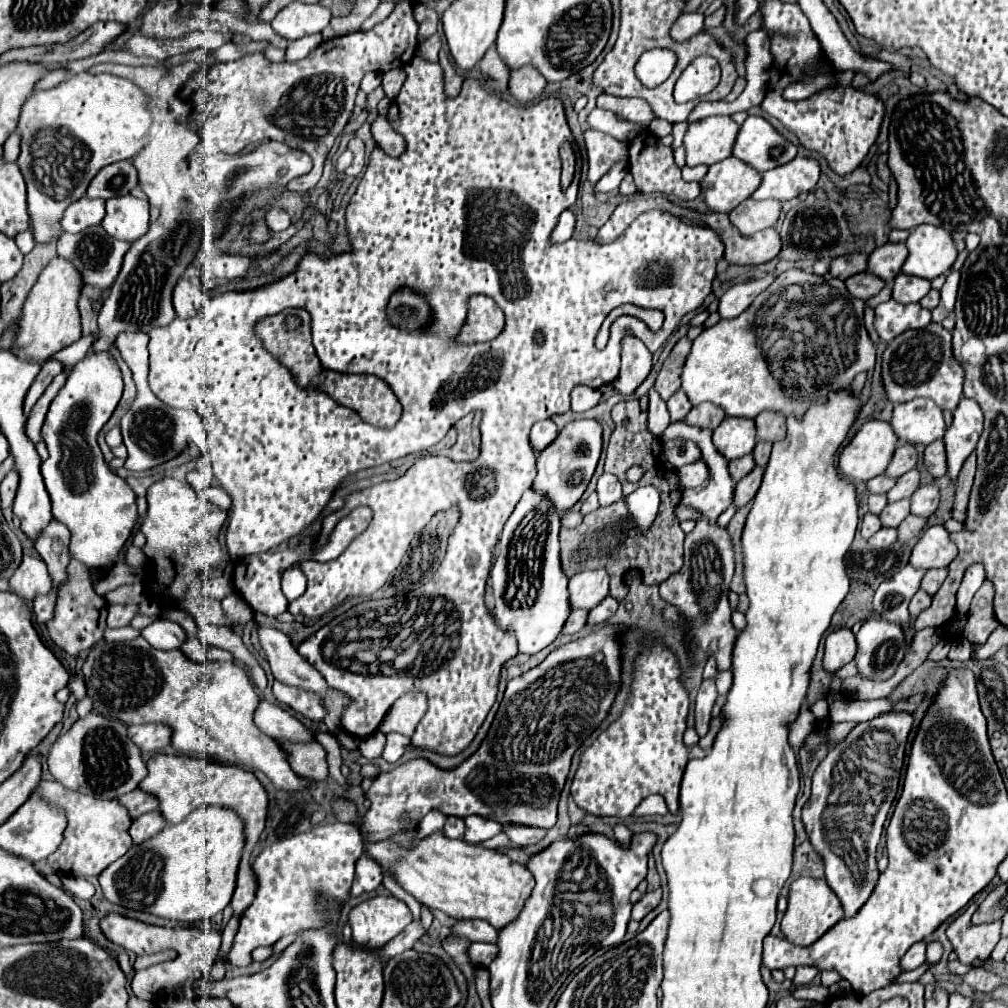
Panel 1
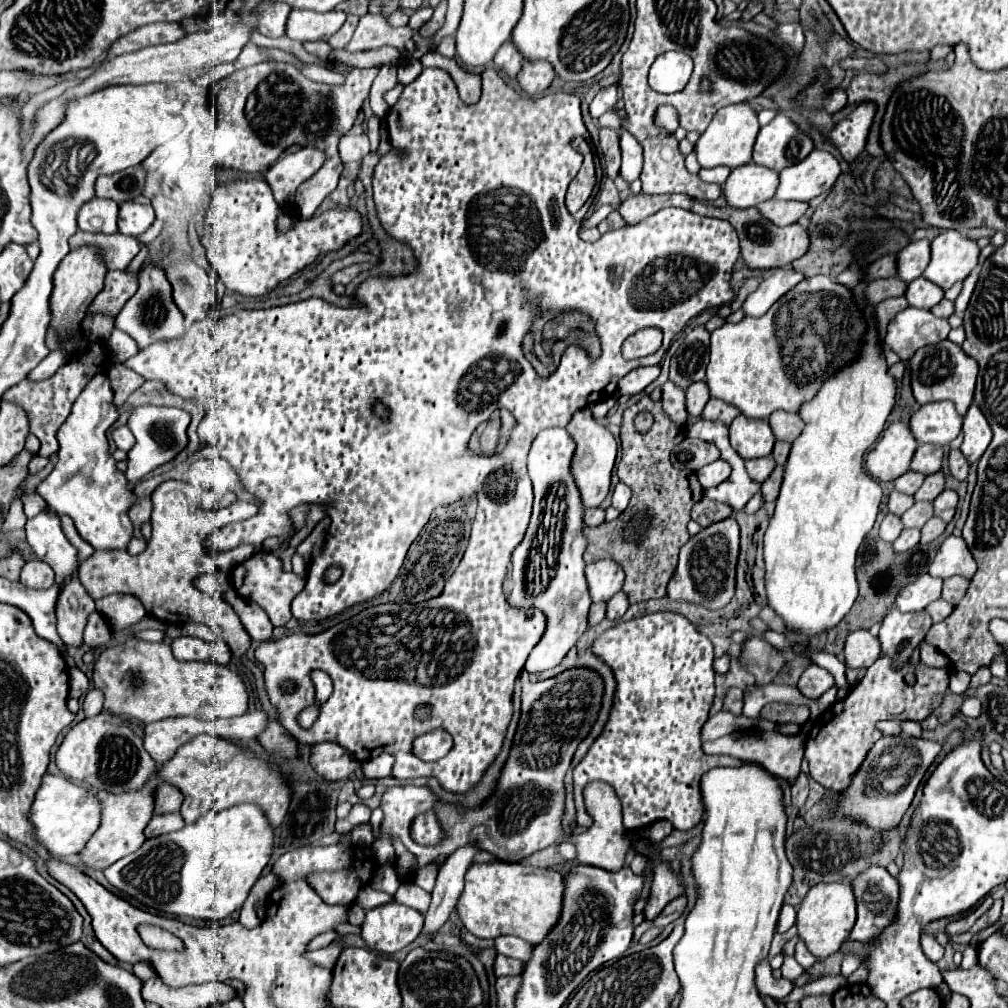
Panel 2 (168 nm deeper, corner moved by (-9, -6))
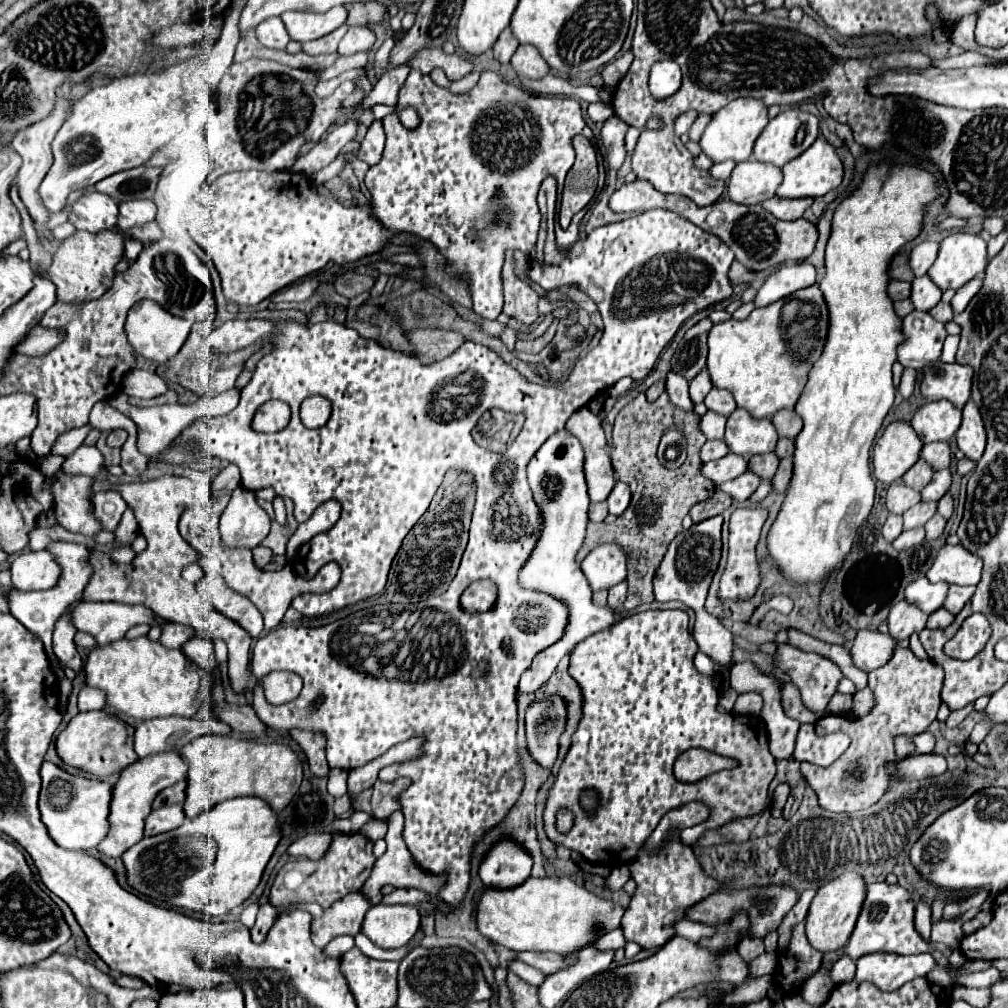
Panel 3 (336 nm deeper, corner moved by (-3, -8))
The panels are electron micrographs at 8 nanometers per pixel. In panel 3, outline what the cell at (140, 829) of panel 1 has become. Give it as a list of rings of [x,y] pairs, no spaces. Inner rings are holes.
[[[166,805],[166,807],[154,809],[146,817],[144,835],[158,835],[158,833],[172,831],[174,827],[180,827],[184,823],[184,817],[186,815],[182,811],[182,805]]]

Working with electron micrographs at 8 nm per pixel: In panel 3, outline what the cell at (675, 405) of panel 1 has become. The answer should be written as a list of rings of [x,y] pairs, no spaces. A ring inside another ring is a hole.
[[[704,369],[696,375],[694,381],[690,381],[690,397],[694,403],[700,403],[704,401],[704,397],[708,395],[708,391],[712,389],[712,383],[710,383],[710,373]]]

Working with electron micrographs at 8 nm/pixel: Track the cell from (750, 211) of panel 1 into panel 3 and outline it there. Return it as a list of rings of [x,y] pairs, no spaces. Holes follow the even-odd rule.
[[[772,197],[768,201],[762,203],[762,207],[766,211],[770,211],[772,215],[776,215],[782,221],[794,221],[800,219],[802,213],[812,205],[814,199],[780,199],[780,197]]]

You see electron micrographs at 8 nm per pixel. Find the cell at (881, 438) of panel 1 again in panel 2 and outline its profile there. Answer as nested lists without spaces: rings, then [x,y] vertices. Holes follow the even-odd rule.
[[[892,423],[866,455],[866,469],[880,483],[894,481],[908,471],[916,447],[918,443],[908,425]]]

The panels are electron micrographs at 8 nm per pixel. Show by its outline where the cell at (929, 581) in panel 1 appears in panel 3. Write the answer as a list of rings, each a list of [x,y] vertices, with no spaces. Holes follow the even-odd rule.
[[[950,585],[948,589],[948,597],[944,601],[944,607],[952,613],[958,615],[958,611],[962,611],[962,607],[970,601],[970,597],[974,595],[974,587],[960,587],[960,585]]]

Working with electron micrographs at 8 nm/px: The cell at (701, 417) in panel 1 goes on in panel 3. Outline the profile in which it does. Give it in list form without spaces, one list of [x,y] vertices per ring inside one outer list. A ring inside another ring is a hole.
[[[714,387],[708,395],[706,395],[706,407],[710,411],[716,411],[720,415],[730,415],[734,409],[736,409],[736,403],[734,403],[734,397],[730,395],[730,391],[722,391],[718,387]]]

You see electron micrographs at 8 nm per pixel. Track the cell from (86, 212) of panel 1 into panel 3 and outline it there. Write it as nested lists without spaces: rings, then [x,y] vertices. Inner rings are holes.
[[[88,189],[74,203],[70,223],[76,229],[84,229],[90,233],[112,229],[118,223],[118,203],[108,195]]]

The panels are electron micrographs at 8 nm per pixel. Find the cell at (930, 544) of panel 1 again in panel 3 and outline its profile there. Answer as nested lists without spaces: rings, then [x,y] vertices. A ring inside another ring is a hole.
[[[944,545],[928,571],[930,583],[946,581],[952,585],[976,585],[980,581],[982,559],[962,545]]]

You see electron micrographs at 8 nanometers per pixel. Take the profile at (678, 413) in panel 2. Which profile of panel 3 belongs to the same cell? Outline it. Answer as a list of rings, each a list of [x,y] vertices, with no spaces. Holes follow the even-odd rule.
[[[674,371],[668,373],[668,381],[666,381],[666,391],[670,395],[670,401],[676,405],[676,407],[682,407],[686,411],[692,411],[694,403],[688,395],[688,379],[684,375],[678,375]]]

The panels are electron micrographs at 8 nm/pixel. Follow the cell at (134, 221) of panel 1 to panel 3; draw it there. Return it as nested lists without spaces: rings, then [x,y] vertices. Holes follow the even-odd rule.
[[[136,199],[136,201],[124,201],[120,203],[120,215],[118,215],[118,227],[130,229],[134,225],[144,225],[156,217],[156,205],[150,199]]]

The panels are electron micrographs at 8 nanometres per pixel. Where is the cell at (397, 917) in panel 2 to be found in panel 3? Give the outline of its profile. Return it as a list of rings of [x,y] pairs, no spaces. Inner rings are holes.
[[[374,905],[368,909],[362,933],[382,949],[404,947],[420,927],[420,915],[412,905]]]

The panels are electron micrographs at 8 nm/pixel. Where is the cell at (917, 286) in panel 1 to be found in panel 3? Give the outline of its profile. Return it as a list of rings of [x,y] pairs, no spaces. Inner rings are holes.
[[[924,275],[924,277],[916,277],[912,281],[912,297],[910,299],[918,311],[930,311],[942,299],[942,291],[928,275]]]

